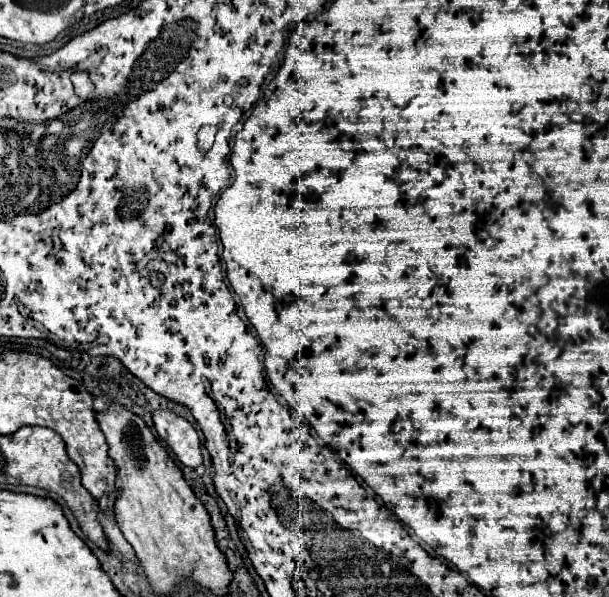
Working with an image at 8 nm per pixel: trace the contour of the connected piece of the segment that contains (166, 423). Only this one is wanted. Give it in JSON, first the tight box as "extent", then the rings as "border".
{"extent":[152,411,202,469],"border":[[[154,411],[152,413],[154,429],[160,441],[164,441],[178,457],[184,467],[196,469],[202,465],[200,439],[196,429],[182,417],[172,411]]]}

